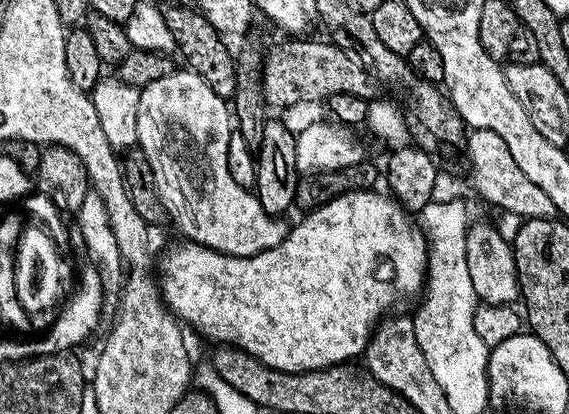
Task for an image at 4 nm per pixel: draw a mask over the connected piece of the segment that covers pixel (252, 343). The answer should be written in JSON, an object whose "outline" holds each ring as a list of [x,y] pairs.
{"outline":[[[377,190],[364,192],[349,192],[346,196],[335,198],[323,206],[312,209],[297,225],[286,231],[284,239],[275,246],[263,250],[254,256],[229,256],[225,252],[216,252],[213,248],[204,248],[202,244],[180,242],[174,248],[165,252],[161,260],[161,276],[159,272],[159,291],[164,299],[165,306],[178,321],[190,324],[197,332],[202,332],[212,343],[217,346],[232,346],[241,348],[247,354],[259,358],[267,366],[280,372],[317,372],[321,368],[332,368],[335,364],[353,362],[364,353],[369,345],[369,338],[373,335],[374,328],[379,321],[390,311],[389,308],[397,300],[397,292],[405,296],[422,295],[425,287],[425,270],[429,266],[429,246],[427,237],[420,227],[411,221],[410,213],[406,212],[392,195],[380,196]]]}

